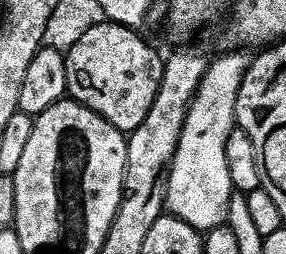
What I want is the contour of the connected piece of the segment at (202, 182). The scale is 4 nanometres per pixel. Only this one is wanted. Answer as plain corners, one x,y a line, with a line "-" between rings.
244,51
228,52
232,53
213,56
209,60
208,70
196,88
182,123
182,135
174,151
172,166
168,169
168,186
164,196
167,212
201,231
225,224
228,201
234,192
230,171
226,171
226,139
236,125
236,96
244,72
248,70
250,57

